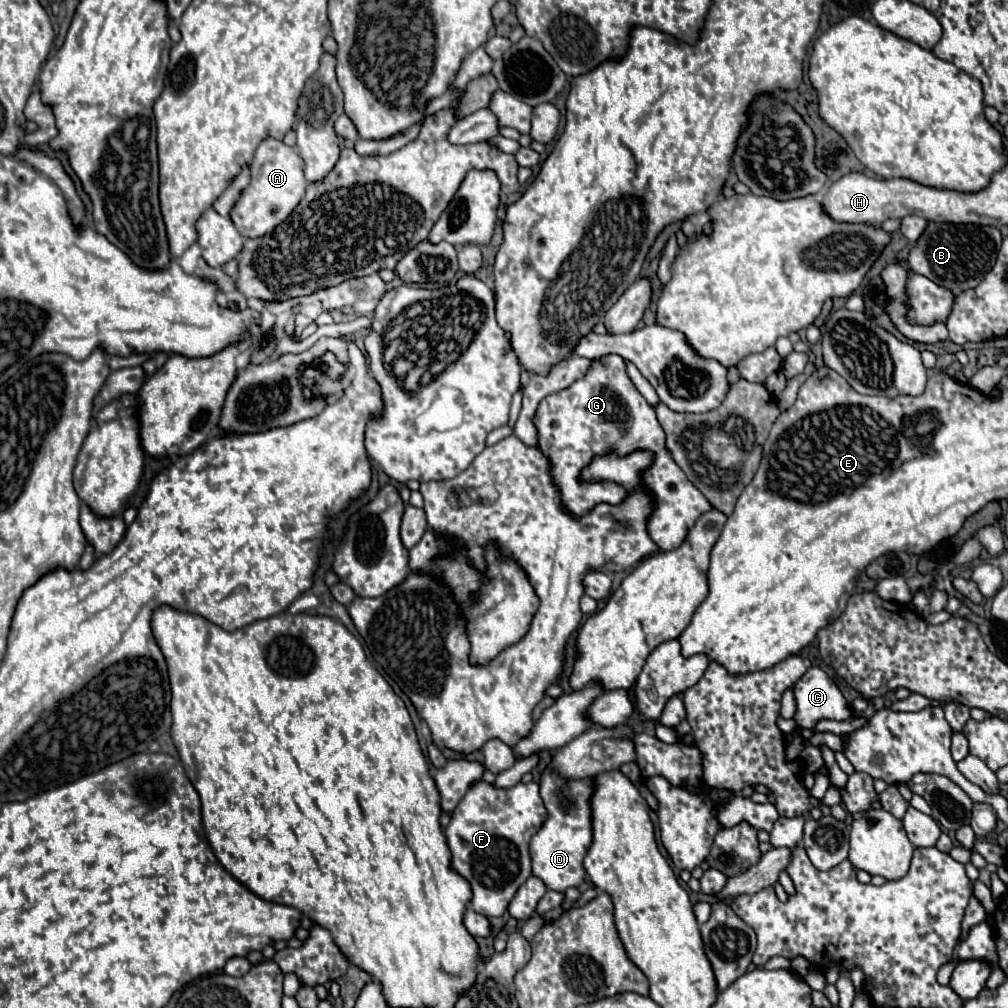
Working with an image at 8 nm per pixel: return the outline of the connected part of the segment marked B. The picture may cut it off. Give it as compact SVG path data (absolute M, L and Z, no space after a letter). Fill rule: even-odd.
M929 223L909 253L909 267L913 273L921 273L945 289L963 291L977 287L985 273L995 265L997 251L1001 247L1001 233L997 227L981 225L951 225Z

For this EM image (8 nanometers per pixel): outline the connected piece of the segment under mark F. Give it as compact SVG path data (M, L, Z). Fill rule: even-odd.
M485 781L475 783L459 801L451 815L451 823L445 829L447 845L451 851L451 869L465 877L471 885L471 907L485 917L501 917L507 911L509 901L517 889L531 877L529 841L545 823L547 811L539 795L537 783L517 783L511 789L497 789Z

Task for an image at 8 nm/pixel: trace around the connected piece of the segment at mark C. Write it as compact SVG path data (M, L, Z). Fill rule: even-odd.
M811 667L797 683L795 683L795 699L797 713L795 721L803 729L813 729L821 719L851 719L853 711L829 675Z

